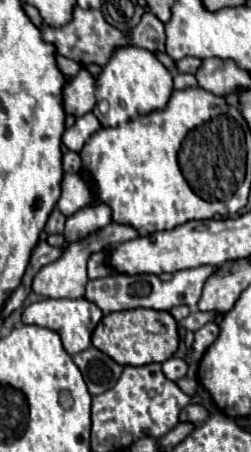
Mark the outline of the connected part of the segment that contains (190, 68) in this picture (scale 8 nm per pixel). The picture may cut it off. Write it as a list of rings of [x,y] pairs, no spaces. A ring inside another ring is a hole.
[[[182,58],[182,60],[176,64],[176,70],[178,70],[178,72],[190,72],[190,74],[194,74],[200,64],[202,64],[202,60],[198,60],[198,58]]]

